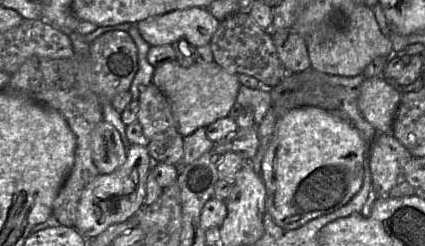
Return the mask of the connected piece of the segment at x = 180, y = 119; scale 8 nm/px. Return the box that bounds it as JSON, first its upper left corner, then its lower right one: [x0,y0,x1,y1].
[152,60,241,137]

